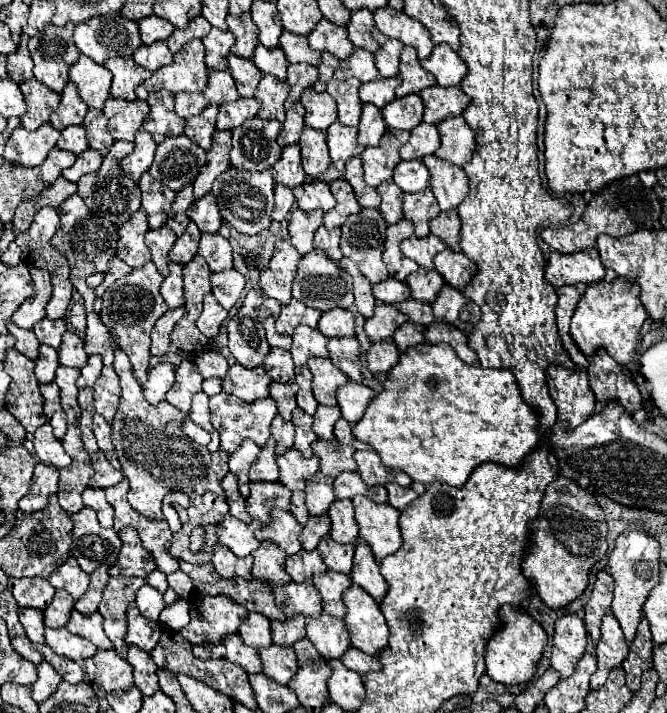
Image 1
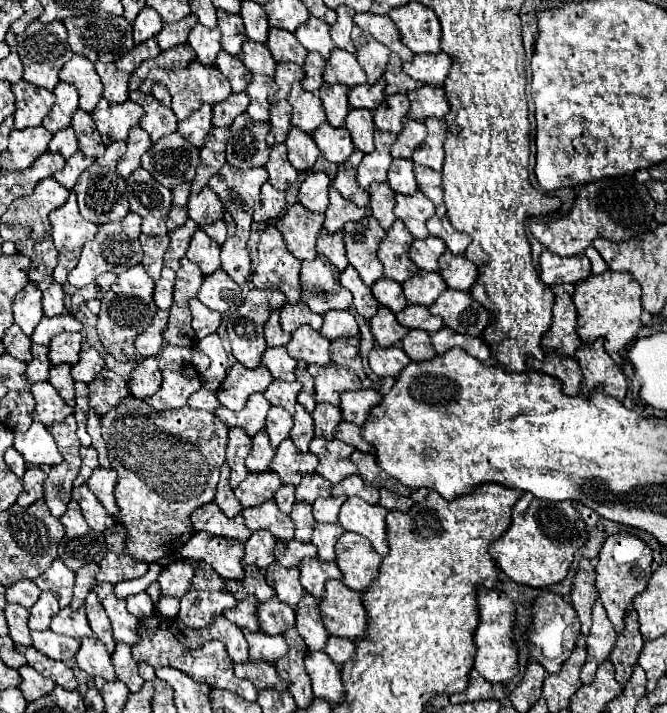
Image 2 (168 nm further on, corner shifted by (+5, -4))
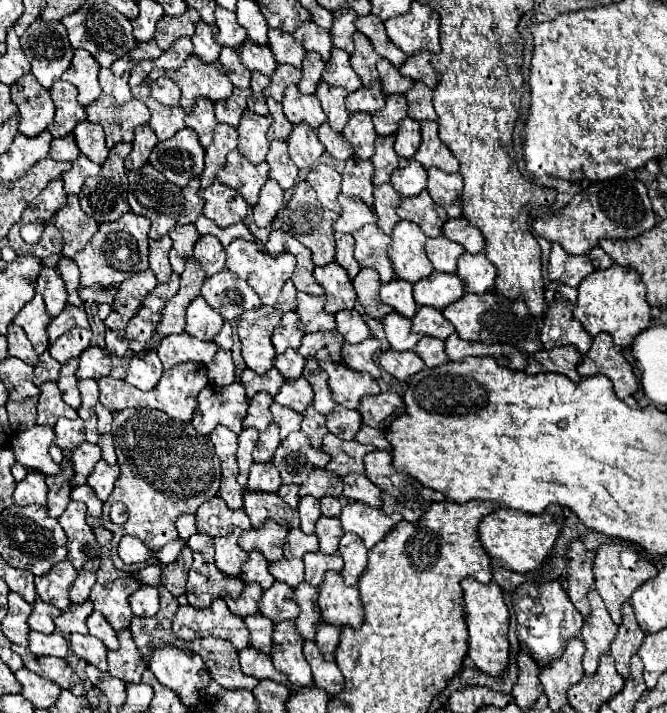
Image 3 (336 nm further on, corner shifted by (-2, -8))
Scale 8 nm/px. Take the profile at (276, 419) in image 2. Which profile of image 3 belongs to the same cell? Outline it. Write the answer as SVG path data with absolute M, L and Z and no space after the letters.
M272 404L270 406L270 412L274 416L274 422L280 426L280 438L284 440L290 432L296 432L300 430L300 422L302 422L302 414L286 408L286 406L280 406L280 404Z

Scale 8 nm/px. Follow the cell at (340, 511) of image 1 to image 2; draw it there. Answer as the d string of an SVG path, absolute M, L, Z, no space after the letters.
M331 496L331 498L319 498L313 504L313 516L317 522L337 522L337 514L341 504L345 502L345 496Z

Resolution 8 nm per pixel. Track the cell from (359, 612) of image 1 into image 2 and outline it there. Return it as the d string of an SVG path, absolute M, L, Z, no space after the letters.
M327 580L319 610L325 628L335 636L357 640L367 628L361 594L341 584L341 580Z

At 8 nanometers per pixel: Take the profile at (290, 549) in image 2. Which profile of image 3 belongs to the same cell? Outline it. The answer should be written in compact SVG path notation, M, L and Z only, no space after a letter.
M290 530L284 542L284 556L286 558L302 558L306 552L318 552L318 538L306 536L302 530Z

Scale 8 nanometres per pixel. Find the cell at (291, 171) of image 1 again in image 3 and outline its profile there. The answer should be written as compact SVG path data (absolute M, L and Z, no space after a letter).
M272 140L270 144L270 152L266 156L266 162L270 166L270 178L276 180L284 190L290 190L296 186L296 176L298 176L298 168L292 162L292 158L288 156L288 144L280 142L280 140Z

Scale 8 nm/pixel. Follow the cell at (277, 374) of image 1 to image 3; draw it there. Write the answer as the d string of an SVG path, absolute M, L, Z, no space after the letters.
M286 350L282 354L276 354L274 358L274 366L280 370L280 374L286 378L286 380L294 380L294 378L300 378L302 376L302 370L304 370L304 356L300 356L296 350Z

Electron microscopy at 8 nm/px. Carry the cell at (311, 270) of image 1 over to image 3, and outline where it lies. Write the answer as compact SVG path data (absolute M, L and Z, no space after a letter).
M326 264L316 266L314 270L316 282L324 288L326 296L326 312L336 314L338 310L352 310L356 304L356 292L354 286L346 274L346 270L340 264Z

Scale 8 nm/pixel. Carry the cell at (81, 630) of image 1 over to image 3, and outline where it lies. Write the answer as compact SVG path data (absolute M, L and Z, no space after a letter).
M86 600L82 606L78 604L72 604L68 610L64 610L56 620L56 630L64 632L64 634L74 634L74 632L80 632L80 634L88 634L88 628L86 628L86 618L92 614L92 602Z

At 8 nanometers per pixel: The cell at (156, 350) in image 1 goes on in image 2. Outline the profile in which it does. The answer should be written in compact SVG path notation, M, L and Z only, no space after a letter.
M157 310L157 314L153 316L153 322L149 324L149 328L143 334L139 334L137 340L135 340L137 354L141 354L141 356L157 356L157 352L161 350L161 344L163 344L161 332L165 330L167 316L169 316L169 310Z

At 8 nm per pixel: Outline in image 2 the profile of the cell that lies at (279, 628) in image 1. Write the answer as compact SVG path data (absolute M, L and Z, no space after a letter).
M273 598L257 604L257 620L265 634L285 634L287 628L295 626L295 610L289 604Z

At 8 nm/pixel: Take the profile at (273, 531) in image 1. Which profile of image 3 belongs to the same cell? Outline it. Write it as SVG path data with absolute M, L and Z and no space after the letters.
M246 492L244 494L244 512L250 516L250 522L254 528L262 528L264 520L272 518L280 526L292 530L300 528L300 514L298 510L288 508L284 500L276 494L268 492Z

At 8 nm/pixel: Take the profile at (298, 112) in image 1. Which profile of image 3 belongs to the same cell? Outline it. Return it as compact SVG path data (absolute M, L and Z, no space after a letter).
M268 98L266 104L268 104L268 108L270 108L270 116L274 118L274 122L272 122L272 126L270 126L270 132L268 132L270 140L288 140L288 136L290 136L290 132L292 132L292 124L290 124L288 118L284 116L284 112L282 112L282 108L280 108L280 102Z

